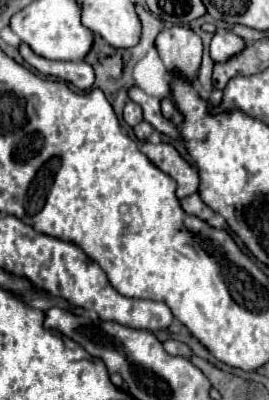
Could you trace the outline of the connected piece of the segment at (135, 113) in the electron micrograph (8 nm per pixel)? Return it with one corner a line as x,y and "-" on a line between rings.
127,102
125,104
125,110
123,110
123,120
129,124
129,126
135,126
135,124
139,124
141,120
143,120
143,110
139,108
139,104
135,104
135,102

